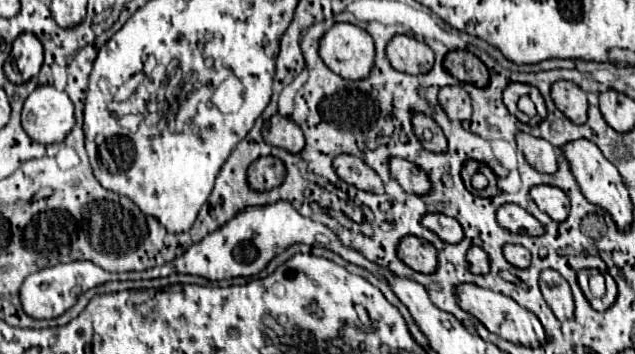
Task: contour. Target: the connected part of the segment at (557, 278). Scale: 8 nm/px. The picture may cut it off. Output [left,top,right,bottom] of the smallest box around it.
[539,269,573,321]

